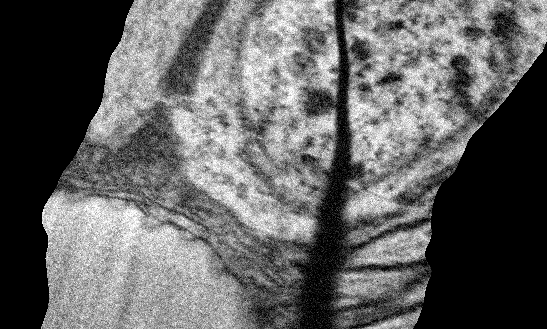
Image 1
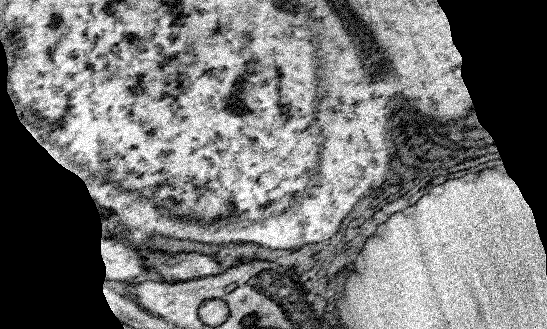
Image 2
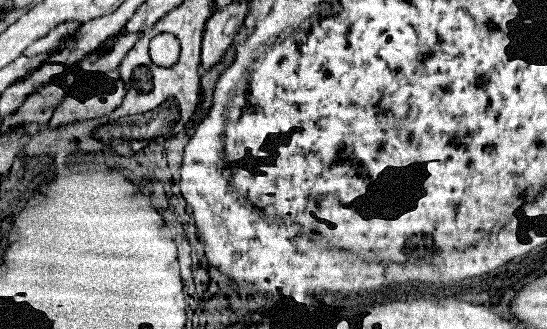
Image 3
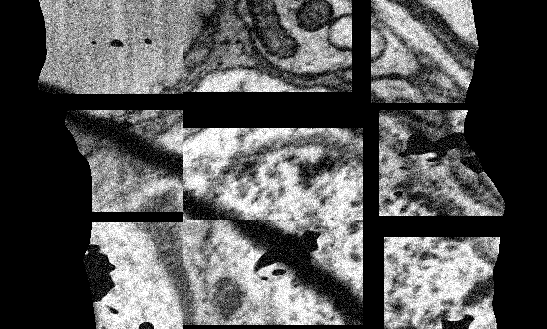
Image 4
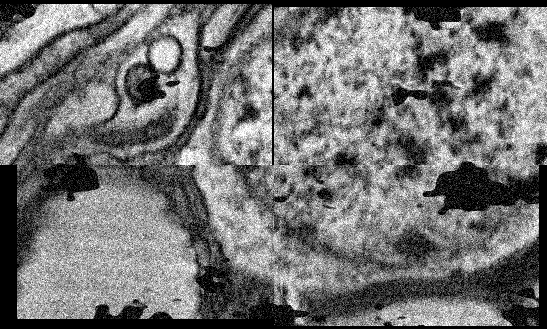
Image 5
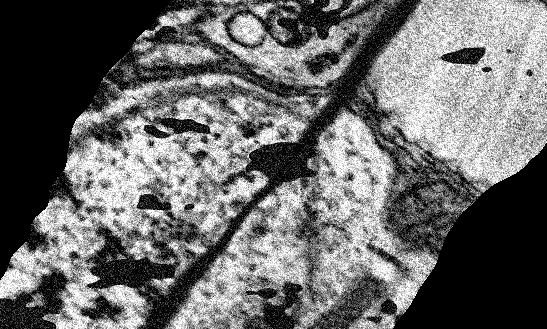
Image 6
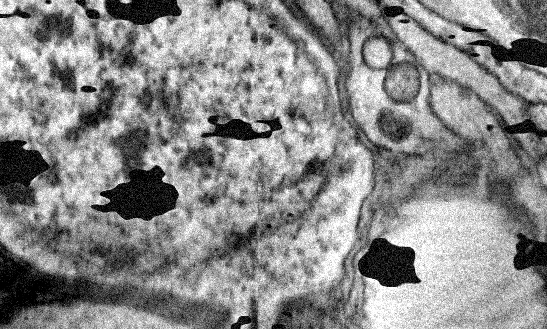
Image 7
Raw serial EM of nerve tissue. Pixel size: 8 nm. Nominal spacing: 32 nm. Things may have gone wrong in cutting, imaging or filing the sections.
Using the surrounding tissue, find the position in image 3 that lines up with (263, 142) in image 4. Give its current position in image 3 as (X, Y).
(213, 150)

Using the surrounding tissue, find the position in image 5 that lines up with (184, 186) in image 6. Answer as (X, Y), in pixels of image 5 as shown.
(336, 97)

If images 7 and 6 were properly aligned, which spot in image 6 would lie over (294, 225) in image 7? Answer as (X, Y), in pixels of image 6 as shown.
(322, 167)

